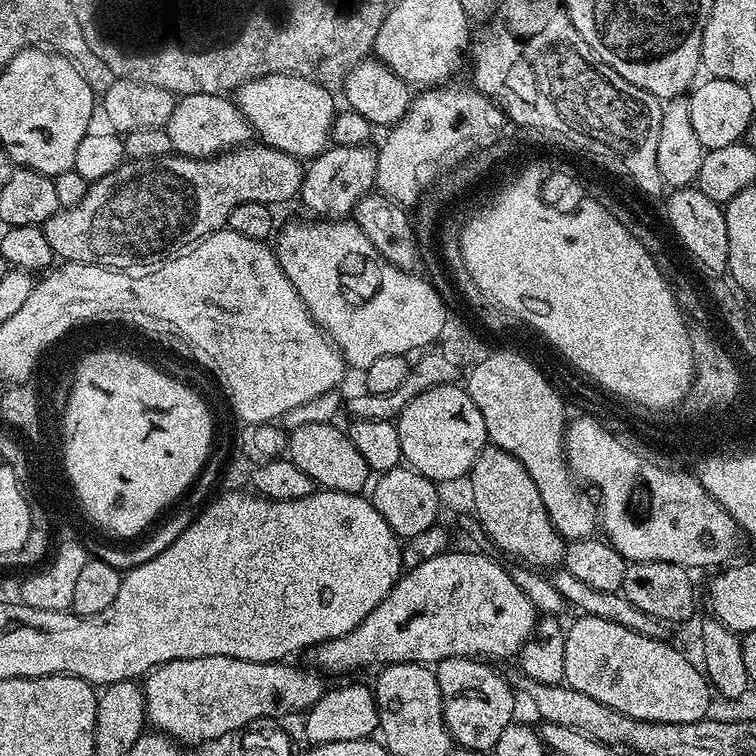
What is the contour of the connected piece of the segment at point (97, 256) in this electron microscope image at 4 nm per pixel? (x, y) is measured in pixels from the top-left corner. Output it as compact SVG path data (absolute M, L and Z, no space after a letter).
M249 142L207 158L179 154L157 156L150 160L128 158L110 174L91 181L82 202L61 208L42 227L53 257L61 261L140 270L179 256L192 245L199 244L211 232L219 232L240 203L276 206L287 200L296 200L303 186L305 169L301 157L291 156L261 142Z

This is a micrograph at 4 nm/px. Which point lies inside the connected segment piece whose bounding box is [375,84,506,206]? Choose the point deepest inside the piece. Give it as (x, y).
(441, 128)

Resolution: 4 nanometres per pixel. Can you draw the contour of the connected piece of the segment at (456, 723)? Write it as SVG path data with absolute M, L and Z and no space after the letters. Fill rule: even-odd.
M451 656L435 665L434 671L444 699L444 725L447 726L453 741L459 747L461 744L472 752L491 753L495 749L498 738L502 738L502 730L506 730L506 726L513 723L515 716L512 715L516 712L516 696L512 693L511 686L494 669L487 668L484 664L487 663L480 658Z

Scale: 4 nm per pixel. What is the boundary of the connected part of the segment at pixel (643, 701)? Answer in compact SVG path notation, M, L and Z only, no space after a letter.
M577 615L577 620L572 625L567 625L564 634L564 649L566 650L566 670L564 671L563 683L574 690L582 690L582 694L590 694L590 698L598 698L598 702L602 702L606 706L610 706L614 710L618 710L622 714L626 714L635 720L649 720L650 722L674 722L681 724L682 722L698 722L705 719L709 715L708 707L712 704L712 696L714 697L714 689L708 682L707 676L699 667L696 668L679 652L676 648L671 648L668 640L655 640L648 638L634 630L622 626L613 620L607 620L604 617Z

